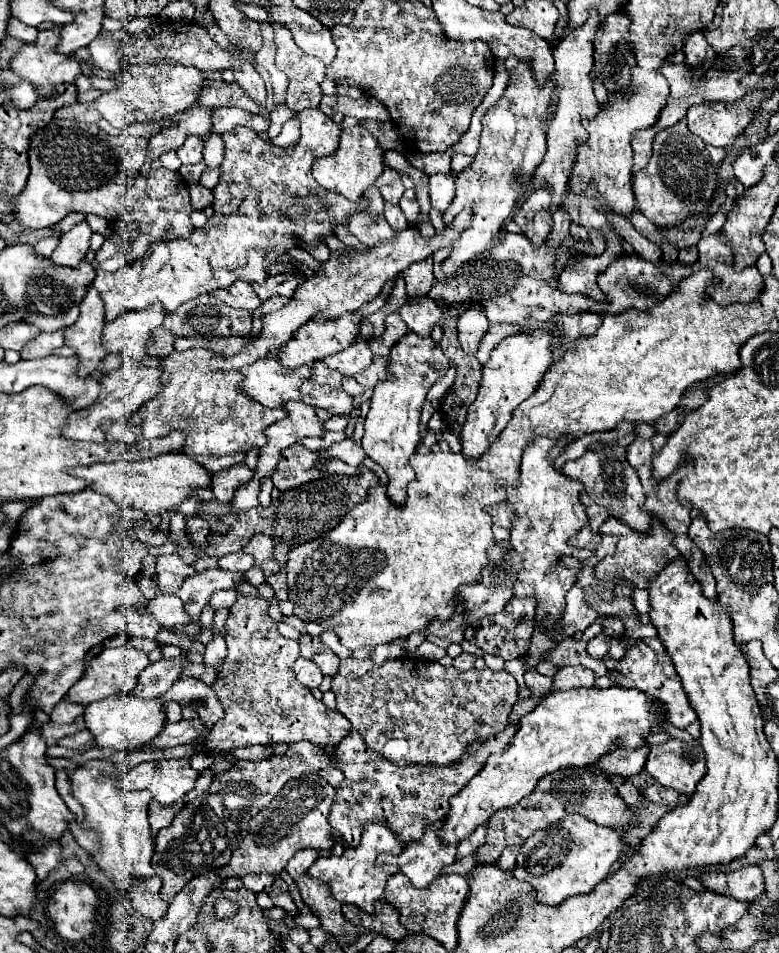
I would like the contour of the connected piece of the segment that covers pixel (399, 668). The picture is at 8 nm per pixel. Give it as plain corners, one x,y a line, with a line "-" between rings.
342,659
338,673
332,677
338,711
348,717
352,729
358,731
366,745
396,765
434,765
446,767
460,761
472,751
472,745
488,741
492,735
508,727
508,715
518,701
518,683
508,671
492,671
488,667
458,671
444,667
438,661
426,659
396,659
376,665
370,659

